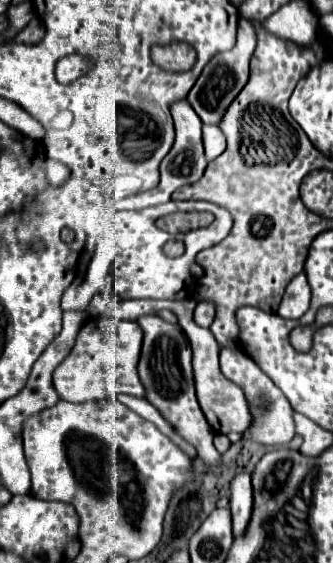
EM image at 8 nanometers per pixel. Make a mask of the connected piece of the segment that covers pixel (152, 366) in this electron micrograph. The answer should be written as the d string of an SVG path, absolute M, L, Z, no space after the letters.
M157 315L139 317L137 323L141 325L141 329L145 333L137 369L139 369L141 383L145 387L147 401L159 409L159 413L175 427L175 431L179 435L183 435L189 443L195 445L197 457L205 465L211 465L211 467L219 465L221 453L213 445L215 431L207 423L207 419L197 403L197 397L195 397L193 373L191 373L191 349L189 349L189 343L181 343L181 327L167 323Z

